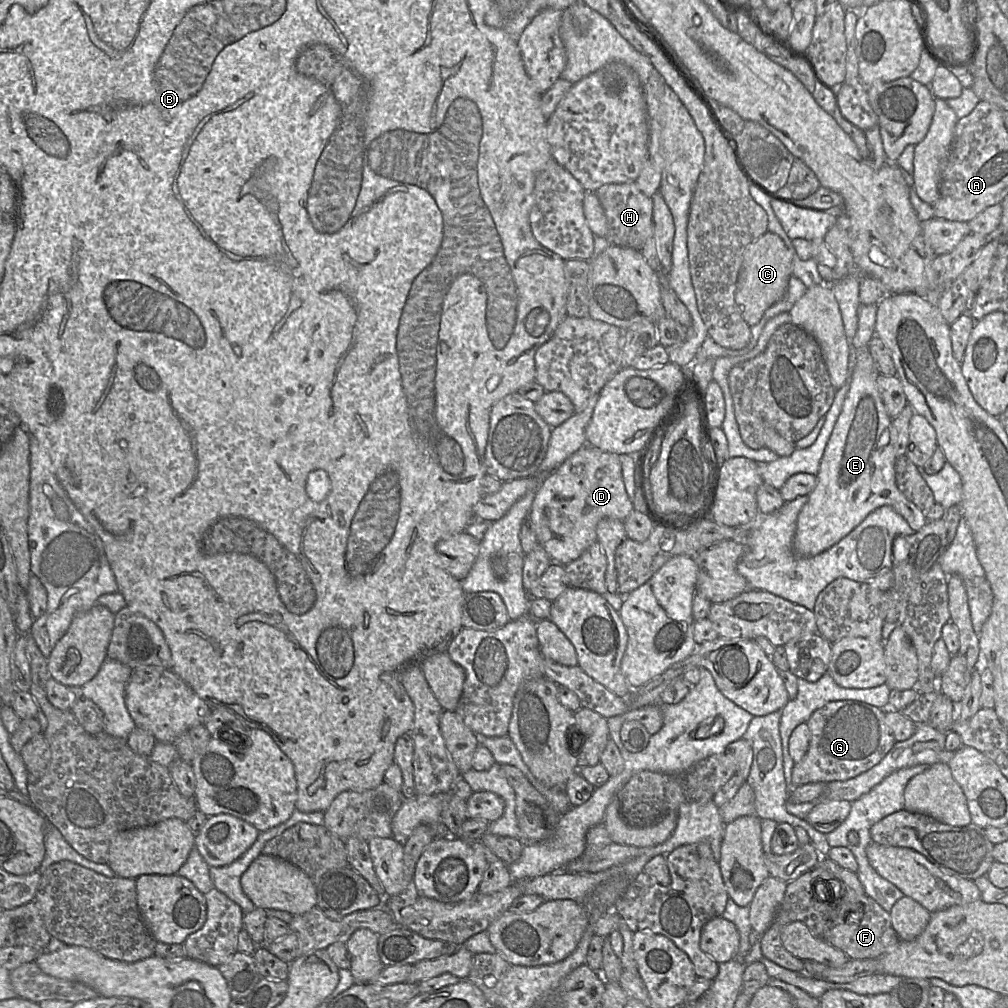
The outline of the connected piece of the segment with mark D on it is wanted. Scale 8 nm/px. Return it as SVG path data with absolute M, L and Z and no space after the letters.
M587 444L539 482L529 512L529 525L552 563L566 565L597 541L596 527L601 519L610 517L623 521L632 510L633 503L625 490L619 455Z

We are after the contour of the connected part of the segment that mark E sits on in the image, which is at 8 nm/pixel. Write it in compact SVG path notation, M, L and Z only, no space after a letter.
M855 365L852 371L849 391L820 462L816 475L817 484L808 495L808 501L797 518L793 549L800 556L815 556L829 549L847 536L871 512L884 505L891 506L915 532L921 530L928 522L925 513L909 501L897 487L895 480L897 456L891 436L892 419L886 411L876 386L878 375L877 366L874 372L865 372Z

